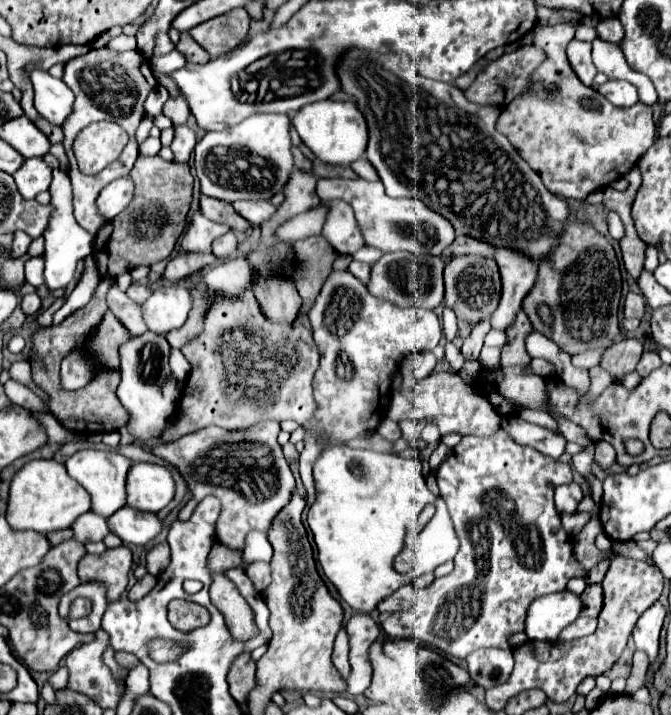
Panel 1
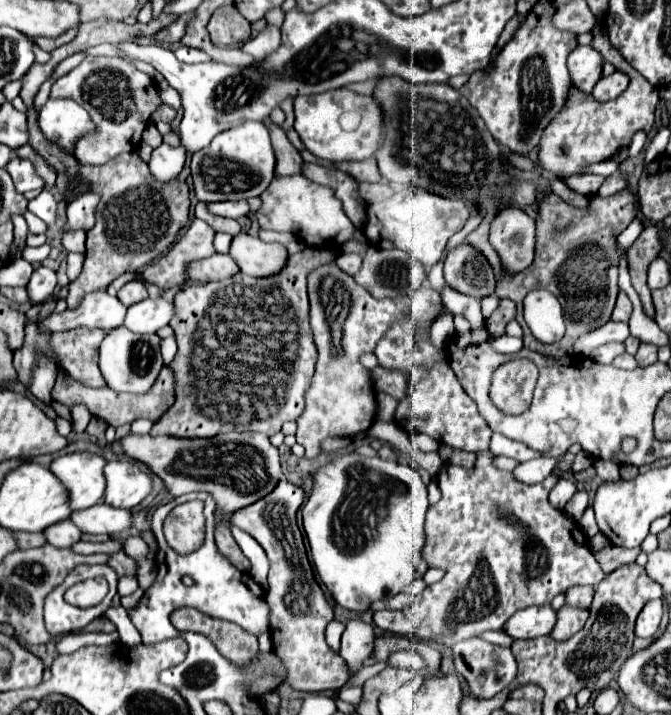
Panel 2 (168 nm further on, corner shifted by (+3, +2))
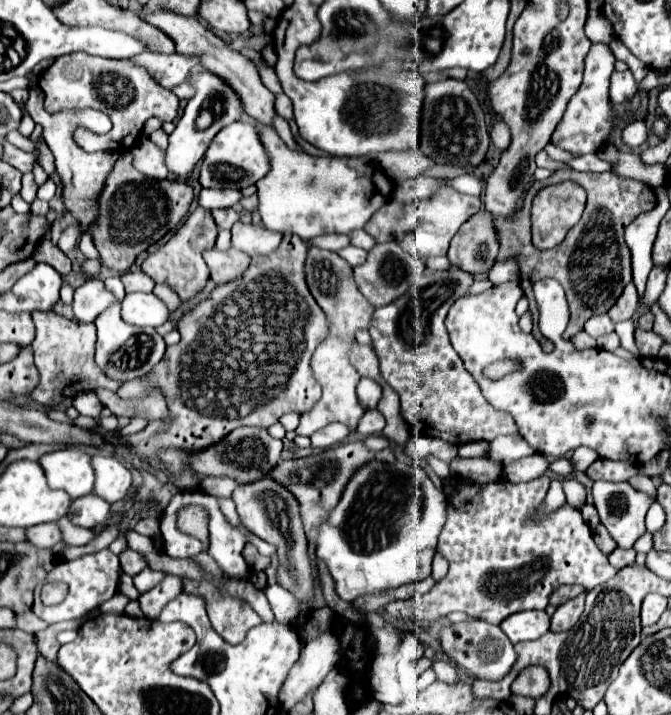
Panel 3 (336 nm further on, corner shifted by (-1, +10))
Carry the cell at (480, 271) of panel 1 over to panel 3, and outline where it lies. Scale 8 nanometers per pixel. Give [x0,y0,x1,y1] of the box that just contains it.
[448,210,498,274]

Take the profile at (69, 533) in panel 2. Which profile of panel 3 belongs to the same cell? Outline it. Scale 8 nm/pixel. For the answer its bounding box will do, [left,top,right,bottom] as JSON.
[26,522,62,548]

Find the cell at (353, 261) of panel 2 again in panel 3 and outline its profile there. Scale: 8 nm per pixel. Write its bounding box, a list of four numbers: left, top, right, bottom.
[338,246,366,266]

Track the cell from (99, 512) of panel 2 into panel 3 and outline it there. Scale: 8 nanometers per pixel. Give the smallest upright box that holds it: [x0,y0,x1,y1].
[70,494,110,528]

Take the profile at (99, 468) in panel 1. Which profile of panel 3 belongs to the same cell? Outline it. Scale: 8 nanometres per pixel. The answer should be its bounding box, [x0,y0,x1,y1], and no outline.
[40,446,94,500]

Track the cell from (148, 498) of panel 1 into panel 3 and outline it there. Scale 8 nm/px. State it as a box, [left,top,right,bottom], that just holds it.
[92,456,132,504]

